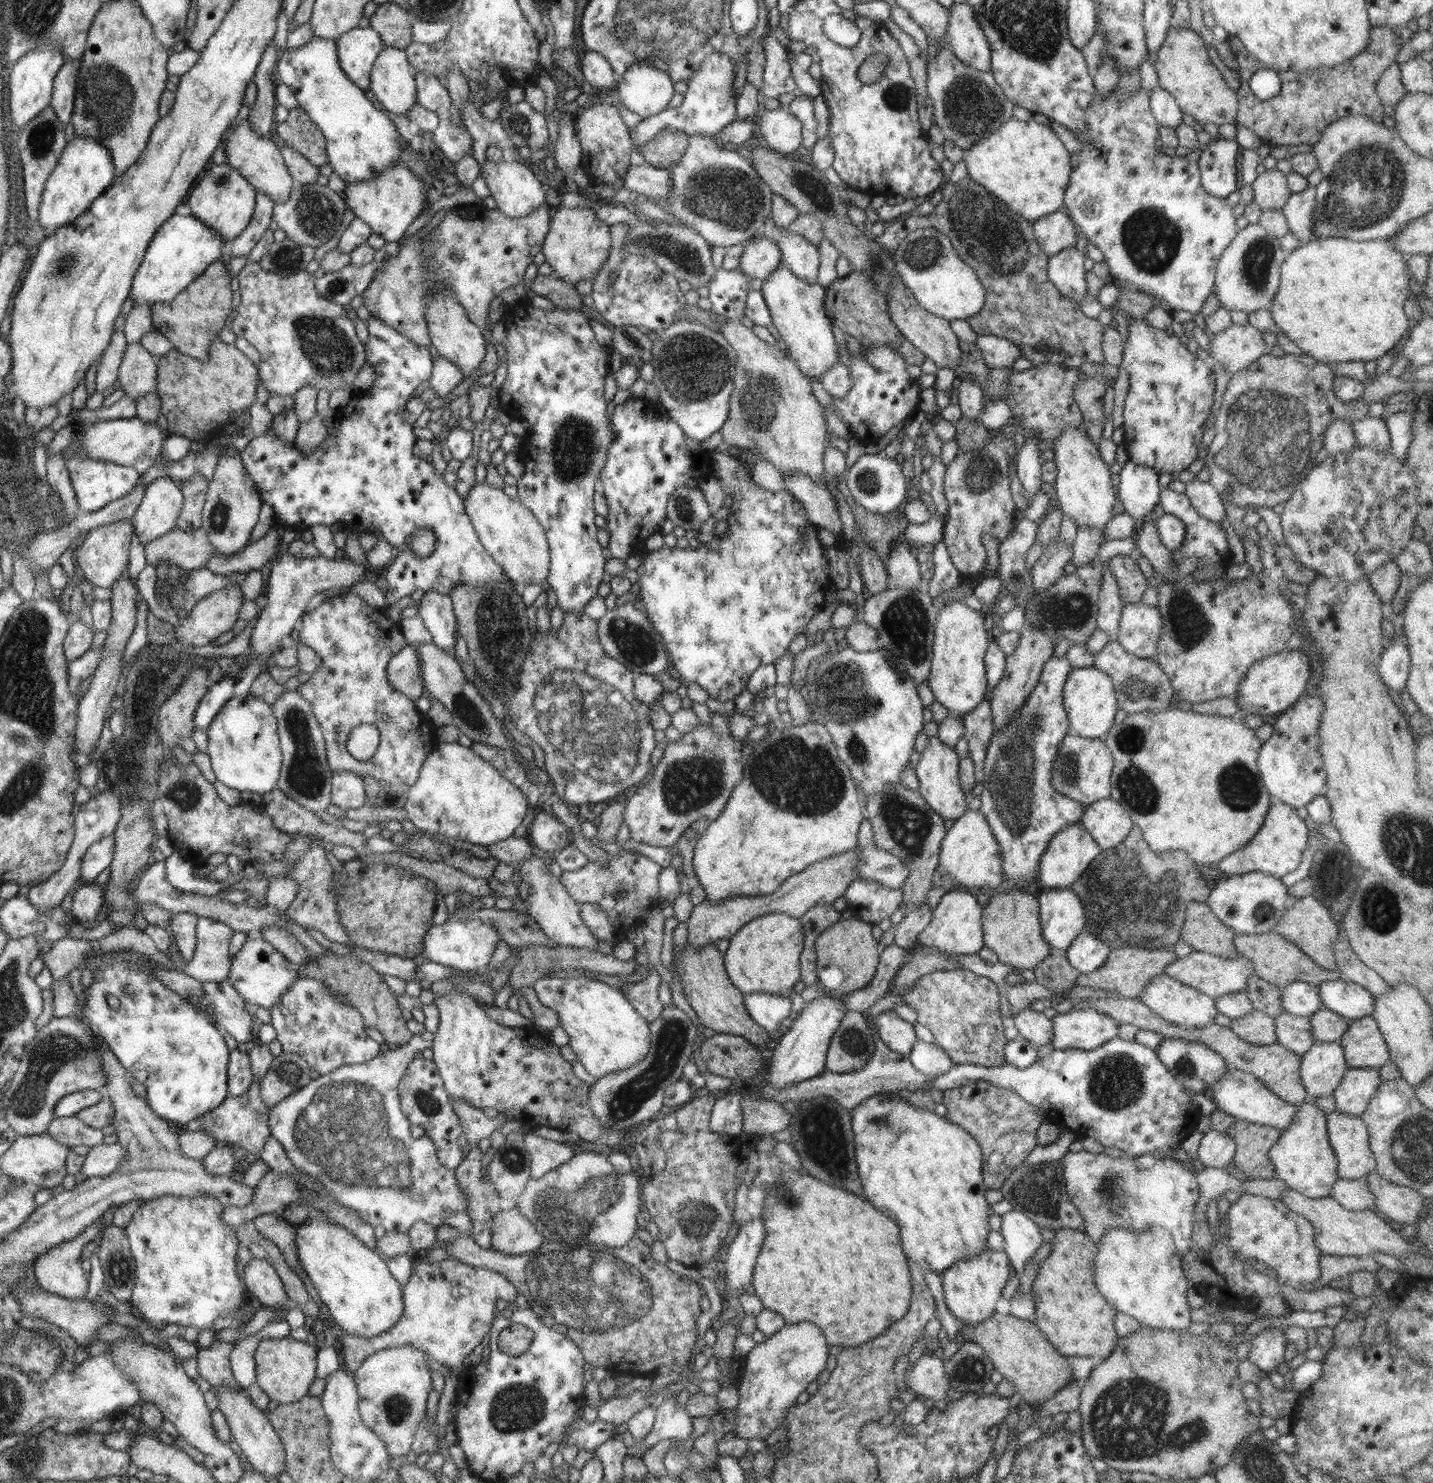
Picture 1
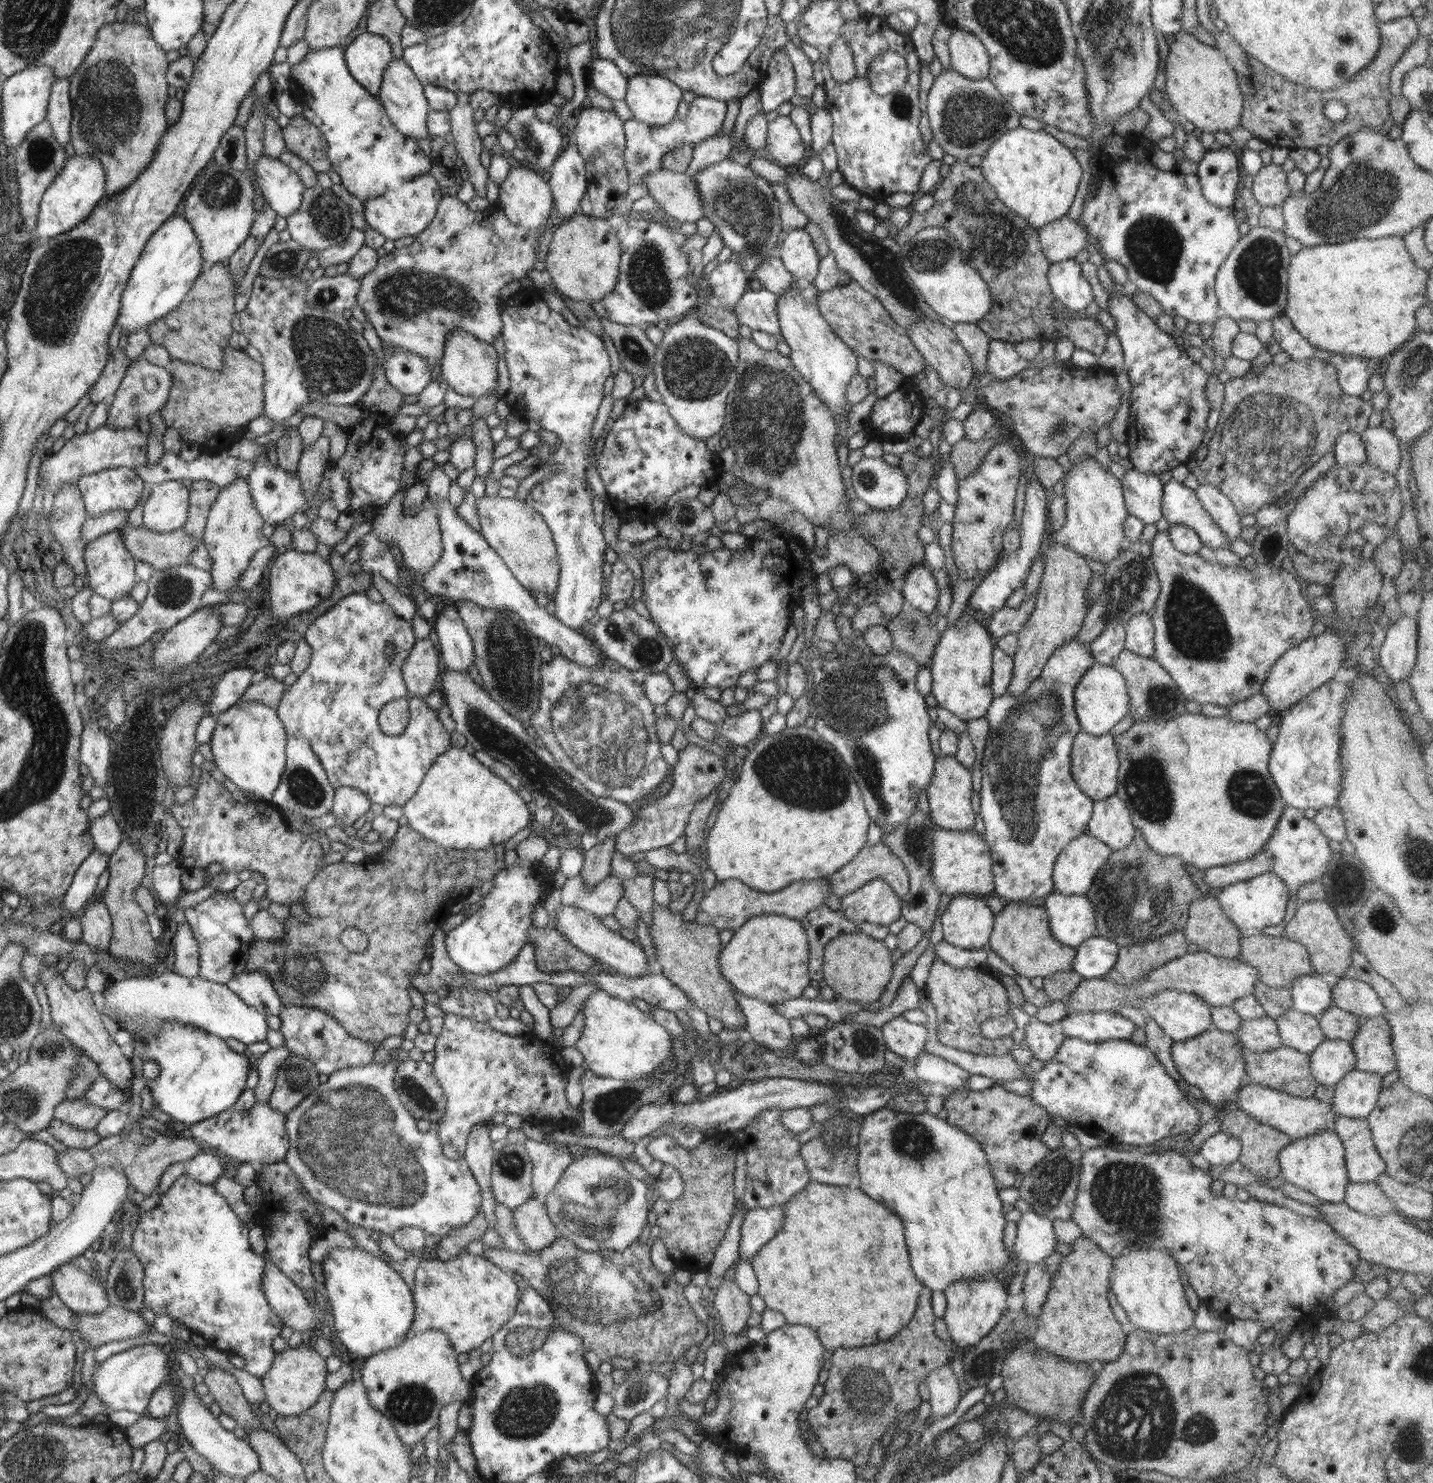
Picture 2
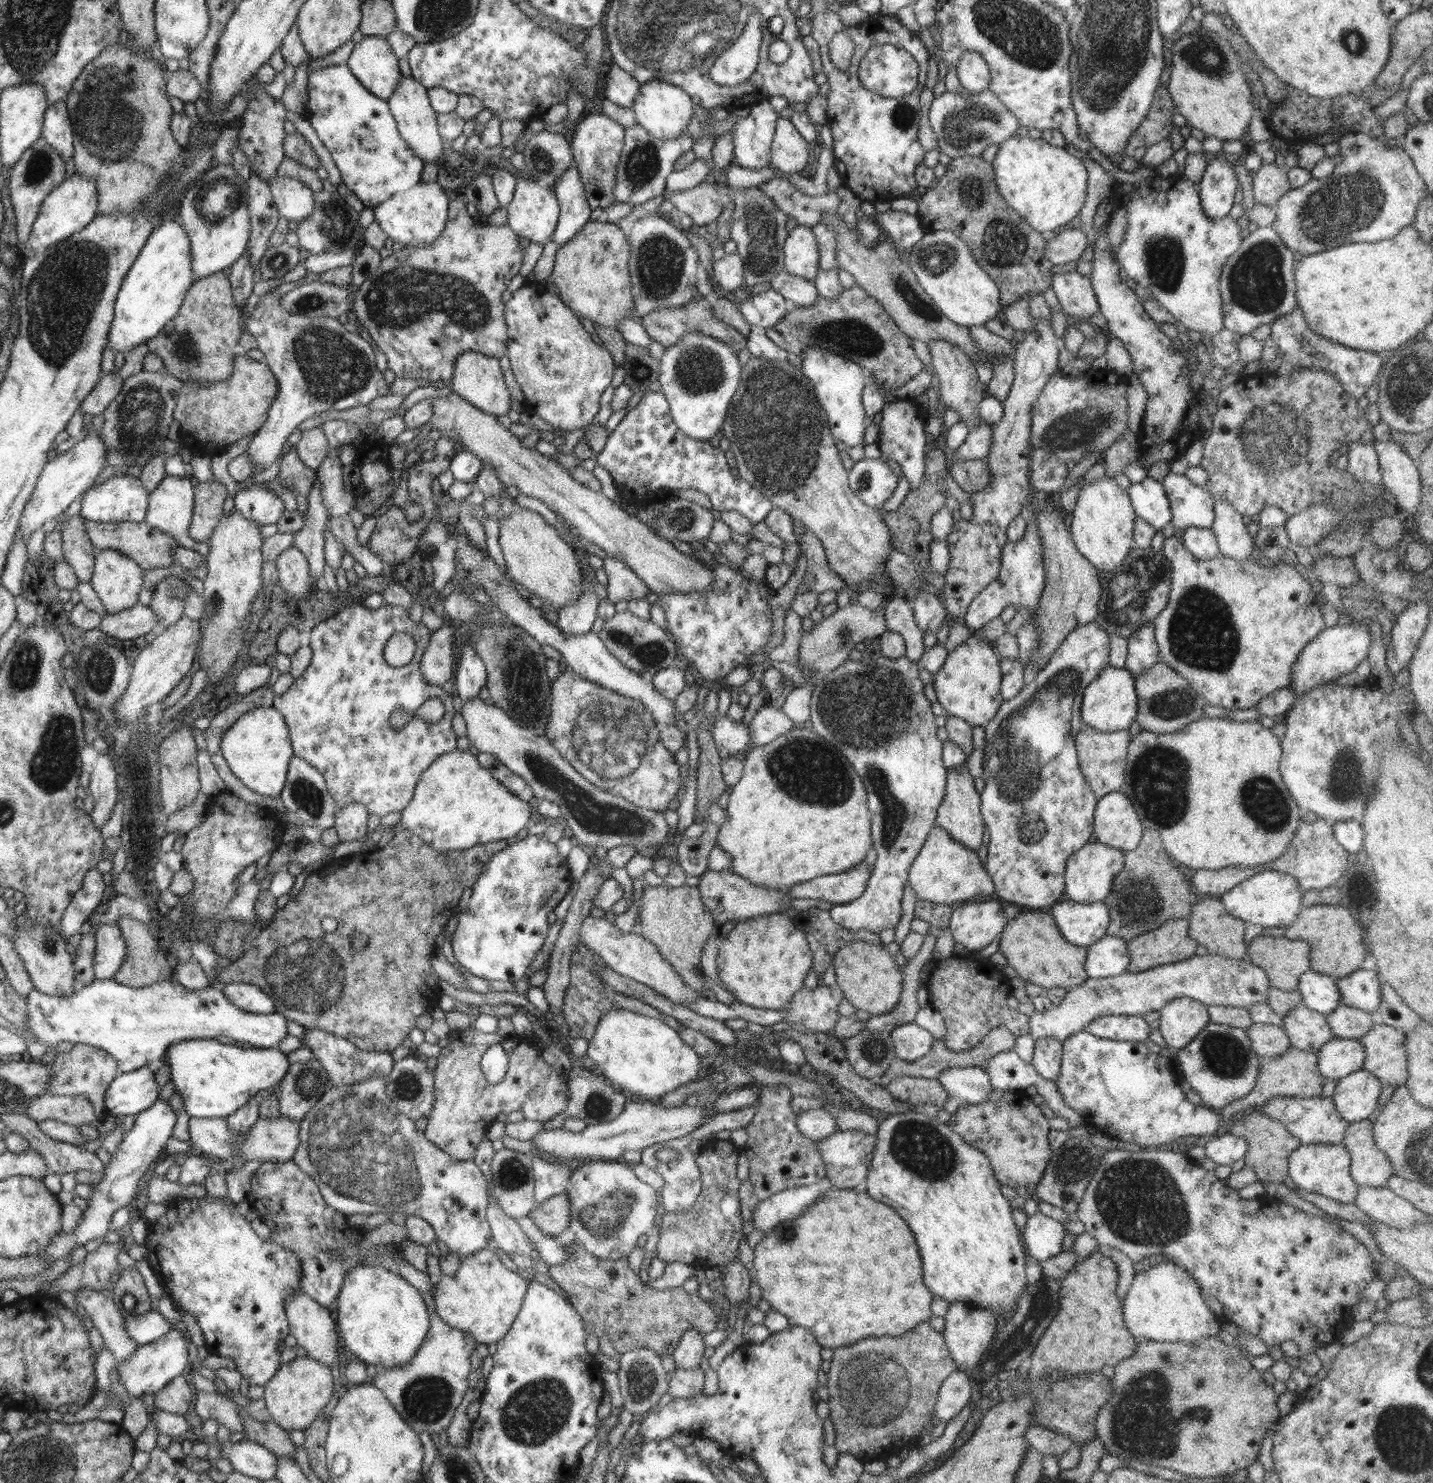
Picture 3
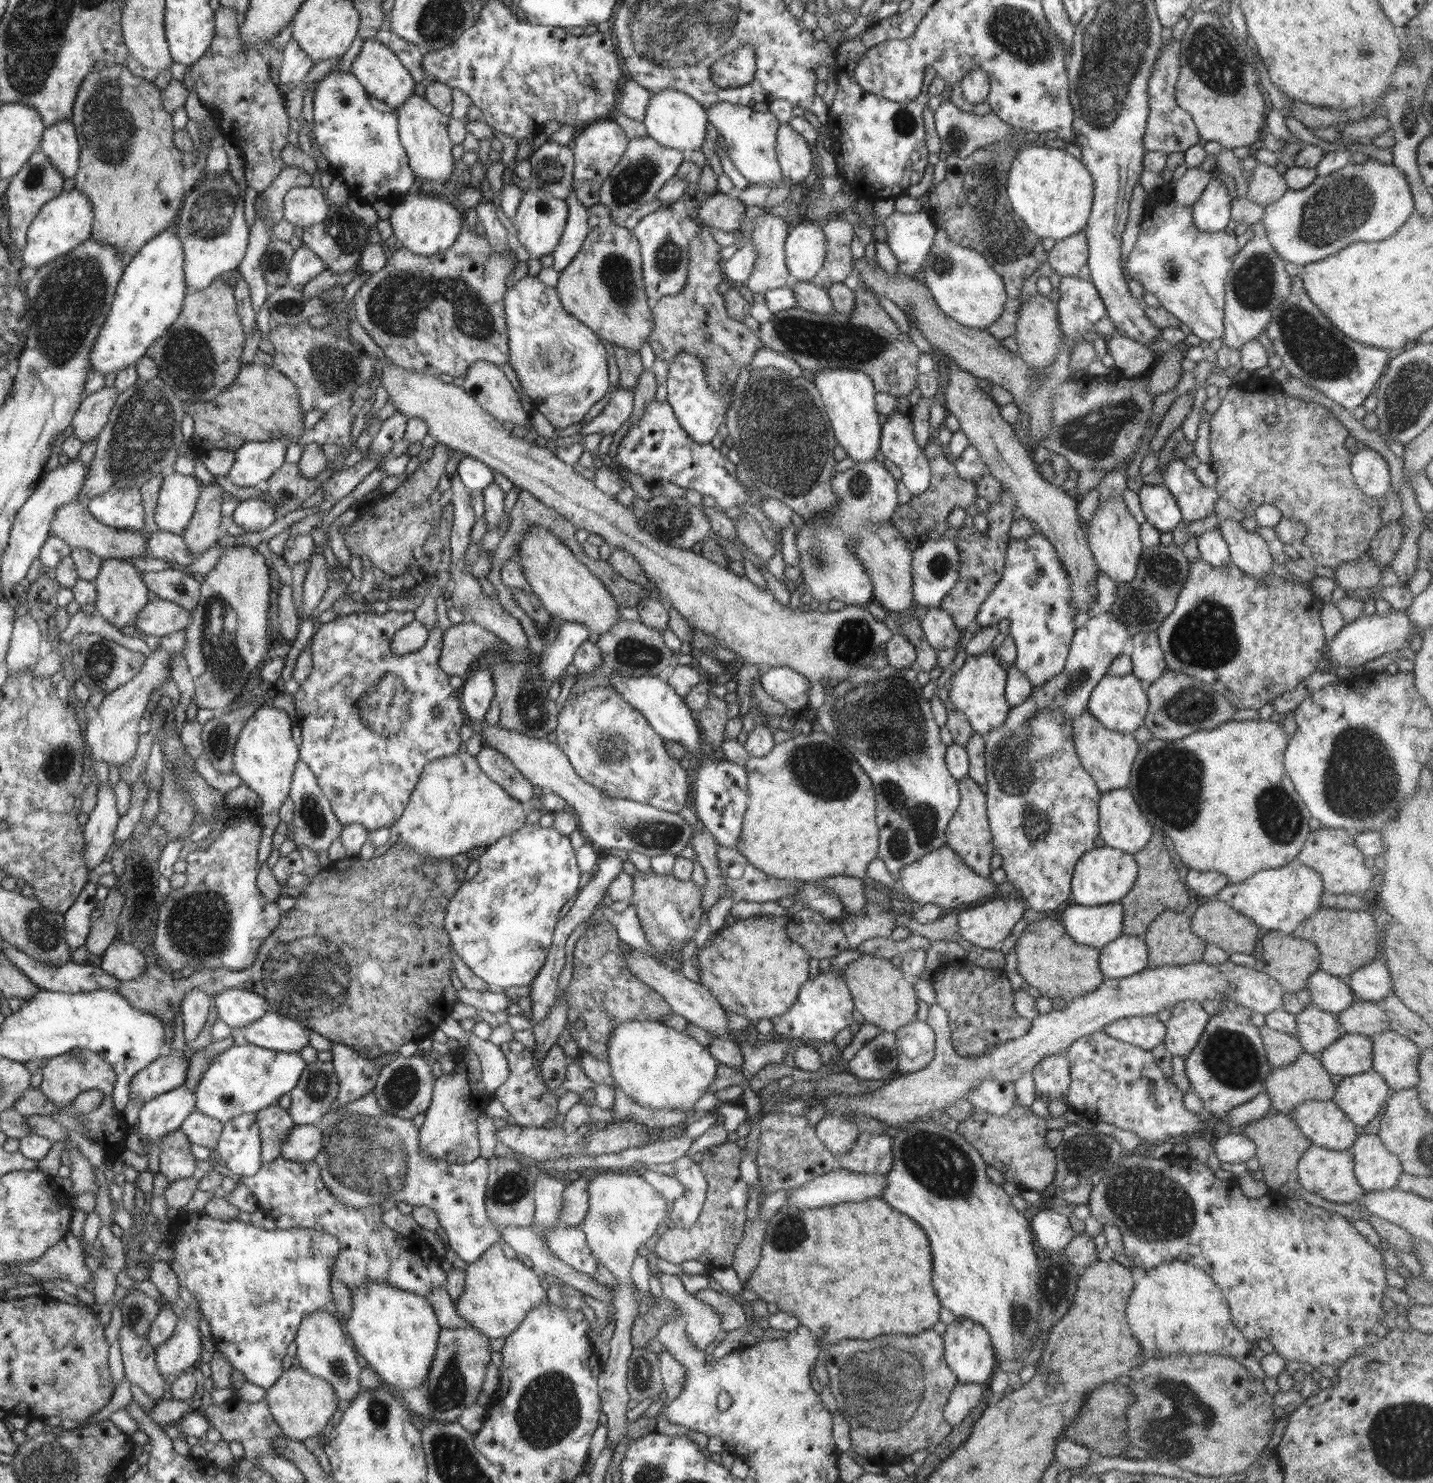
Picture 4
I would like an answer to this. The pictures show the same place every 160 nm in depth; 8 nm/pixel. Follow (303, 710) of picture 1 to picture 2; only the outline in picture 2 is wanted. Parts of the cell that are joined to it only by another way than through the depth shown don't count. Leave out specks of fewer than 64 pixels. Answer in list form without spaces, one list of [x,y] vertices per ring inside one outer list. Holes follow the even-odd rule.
[[[287,734],[285,751],[286,769],[270,802],[278,810],[290,810],[305,819],[318,818],[333,812],[335,789],[330,786],[322,763],[318,762],[310,743],[302,737]]]

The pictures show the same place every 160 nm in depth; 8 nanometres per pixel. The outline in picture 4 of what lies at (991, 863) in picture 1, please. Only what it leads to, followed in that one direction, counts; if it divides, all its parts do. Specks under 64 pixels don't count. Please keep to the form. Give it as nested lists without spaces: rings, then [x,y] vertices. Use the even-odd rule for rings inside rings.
[[[948,844],[942,848],[926,853],[922,858],[907,864],[899,871],[897,886],[907,899],[920,903],[937,905],[942,908],[942,914],[948,915],[957,906],[976,902],[979,898],[995,895],[997,885],[993,880],[976,874]]]

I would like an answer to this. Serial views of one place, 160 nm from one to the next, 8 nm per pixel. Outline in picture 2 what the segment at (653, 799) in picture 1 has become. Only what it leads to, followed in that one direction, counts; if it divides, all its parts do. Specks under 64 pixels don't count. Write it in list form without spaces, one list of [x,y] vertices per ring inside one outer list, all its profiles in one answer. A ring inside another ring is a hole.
[[[688,744],[684,749],[679,750],[678,762],[671,767],[670,780],[672,788],[666,796],[662,796],[654,802],[645,801],[638,807],[638,816],[632,828],[626,828],[620,832],[616,838],[616,851],[628,857],[634,852],[646,852],[656,848],[670,847],[676,839],[684,835],[686,824],[690,814],[694,811],[696,803],[710,793],[714,793],[726,779],[726,768],[724,759],[718,758],[718,755],[707,751],[704,747]]]

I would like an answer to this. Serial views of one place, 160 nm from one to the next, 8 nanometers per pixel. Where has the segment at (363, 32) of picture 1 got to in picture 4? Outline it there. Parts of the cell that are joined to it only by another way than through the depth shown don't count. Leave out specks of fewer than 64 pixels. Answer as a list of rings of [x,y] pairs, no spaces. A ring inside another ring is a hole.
[[[375,38],[363,40],[360,53],[352,63],[351,71],[368,94],[395,109],[399,109],[406,99],[415,93],[415,81],[412,75],[404,68],[394,52]]]

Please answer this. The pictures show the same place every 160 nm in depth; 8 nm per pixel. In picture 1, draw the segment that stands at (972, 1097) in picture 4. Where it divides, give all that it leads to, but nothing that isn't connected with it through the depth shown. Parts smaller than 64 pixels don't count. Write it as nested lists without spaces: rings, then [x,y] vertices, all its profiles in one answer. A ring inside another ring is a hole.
[[[919,1039],[910,1052],[908,1060],[916,1070],[932,1078],[946,1074],[950,1067],[954,1066],[953,1060],[942,1049]]]

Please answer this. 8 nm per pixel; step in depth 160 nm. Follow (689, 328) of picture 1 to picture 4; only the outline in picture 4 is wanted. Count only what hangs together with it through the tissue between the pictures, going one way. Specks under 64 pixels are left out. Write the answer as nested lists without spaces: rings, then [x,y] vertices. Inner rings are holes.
[[[688,352],[676,354],[674,362],[668,365],[666,377],[667,401],[673,408],[680,427],[696,442],[706,444],[717,435],[718,428],[725,423],[730,397],[734,388],[724,387],[723,393],[717,393],[705,377],[704,366],[700,360]]]

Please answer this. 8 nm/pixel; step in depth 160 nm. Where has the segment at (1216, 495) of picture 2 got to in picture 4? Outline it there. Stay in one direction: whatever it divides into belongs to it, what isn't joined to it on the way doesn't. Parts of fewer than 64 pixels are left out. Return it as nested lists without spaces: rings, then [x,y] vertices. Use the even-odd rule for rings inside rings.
[[[1221,520],[1219,531],[1228,543],[1232,563],[1260,582],[1269,576],[1274,566],[1269,543],[1257,532],[1244,529],[1240,521]]]

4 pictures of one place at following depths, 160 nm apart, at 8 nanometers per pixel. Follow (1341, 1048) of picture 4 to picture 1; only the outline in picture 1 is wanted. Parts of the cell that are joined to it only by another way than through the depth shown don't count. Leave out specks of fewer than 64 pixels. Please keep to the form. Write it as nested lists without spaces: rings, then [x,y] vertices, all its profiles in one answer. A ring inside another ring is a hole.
[[[1316,1041],[1306,1054],[1301,1056],[1300,1080],[1307,1090],[1309,1099],[1320,1096],[1330,1096],[1342,1080],[1343,1074],[1348,1070],[1345,1063],[1345,1054],[1339,1042]]]

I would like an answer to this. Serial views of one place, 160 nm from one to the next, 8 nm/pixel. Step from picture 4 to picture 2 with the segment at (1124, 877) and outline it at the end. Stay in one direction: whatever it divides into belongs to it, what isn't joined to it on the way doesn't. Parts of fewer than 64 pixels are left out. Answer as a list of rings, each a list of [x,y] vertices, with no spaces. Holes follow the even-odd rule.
[[[1087,833],[1074,838],[1058,854],[1054,863],[1055,893],[1087,896],[1093,878],[1113,850]]]

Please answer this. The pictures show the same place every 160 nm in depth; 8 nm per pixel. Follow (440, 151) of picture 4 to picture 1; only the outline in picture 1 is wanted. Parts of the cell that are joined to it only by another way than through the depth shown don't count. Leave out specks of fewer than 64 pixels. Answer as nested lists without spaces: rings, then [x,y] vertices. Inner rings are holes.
[[[384,46],[372,64],[370,91],[372,91],[372,94],[376,96],[376,100],[378,100],[386,110],[392,112],[392,114],[407,117],[407,112],[417,104],[416,95],[418,90],[416,89],[413,73],[413,68],[407,61],[405,50]]]

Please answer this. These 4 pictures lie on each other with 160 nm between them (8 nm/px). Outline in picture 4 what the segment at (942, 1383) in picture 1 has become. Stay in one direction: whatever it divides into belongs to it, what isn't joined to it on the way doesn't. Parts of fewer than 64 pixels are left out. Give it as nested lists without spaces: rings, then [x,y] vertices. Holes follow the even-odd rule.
[[[956,1382],[943,1408],[943,1417],[948,1424],[959,1425],[970,1410],[982,1400],[982,1393],[981,1384]]]

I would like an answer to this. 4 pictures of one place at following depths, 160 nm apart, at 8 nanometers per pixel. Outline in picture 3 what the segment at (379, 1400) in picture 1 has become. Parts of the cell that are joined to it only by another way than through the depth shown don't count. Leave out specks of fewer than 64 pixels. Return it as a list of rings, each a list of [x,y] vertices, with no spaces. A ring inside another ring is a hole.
[[[421,1293],[428,1308],[430,1328],[411,1363],[399,1367],[377,1370],[373,1386],[382,1390],[398,1414],[417,1433],[444,1430],[450,1424],[454,1411],[469,1389],[470,1352],[466,1351],[464,1332],[445,1324],[434,1307],[432,1295]]]

